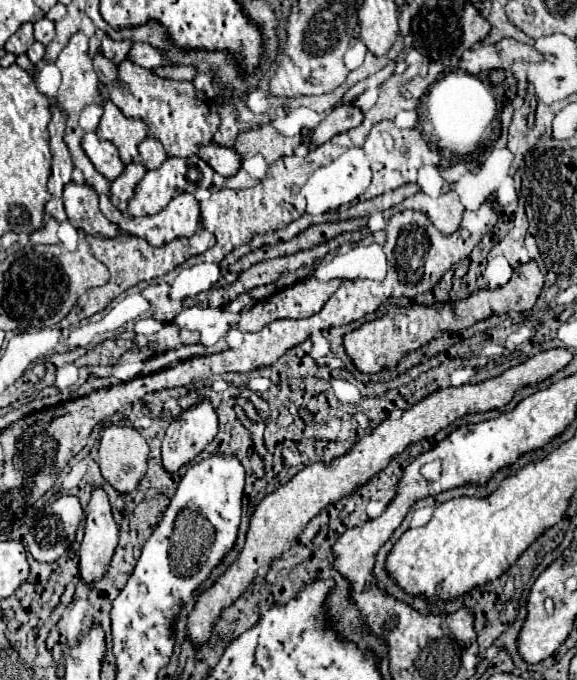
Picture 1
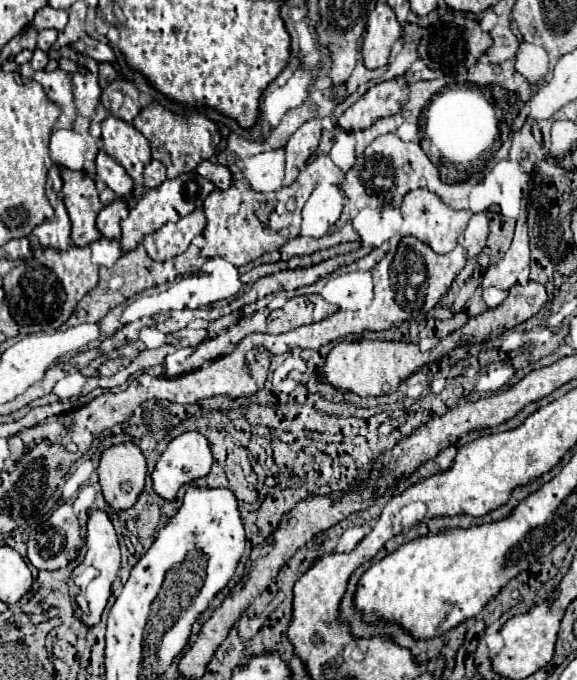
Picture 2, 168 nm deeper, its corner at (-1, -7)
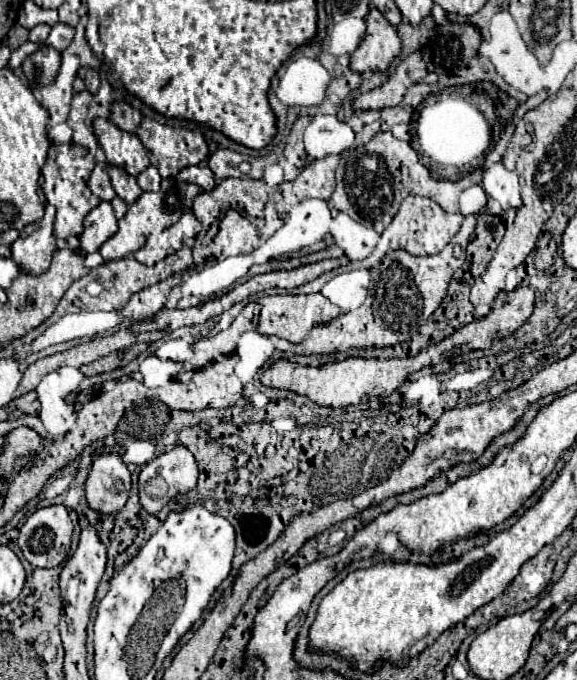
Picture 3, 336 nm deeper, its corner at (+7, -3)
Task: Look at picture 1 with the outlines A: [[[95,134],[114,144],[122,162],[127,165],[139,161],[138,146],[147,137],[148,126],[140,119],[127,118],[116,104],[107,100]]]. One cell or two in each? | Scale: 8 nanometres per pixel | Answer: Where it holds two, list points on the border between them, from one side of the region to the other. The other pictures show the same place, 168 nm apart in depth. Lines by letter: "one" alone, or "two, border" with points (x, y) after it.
A: one

